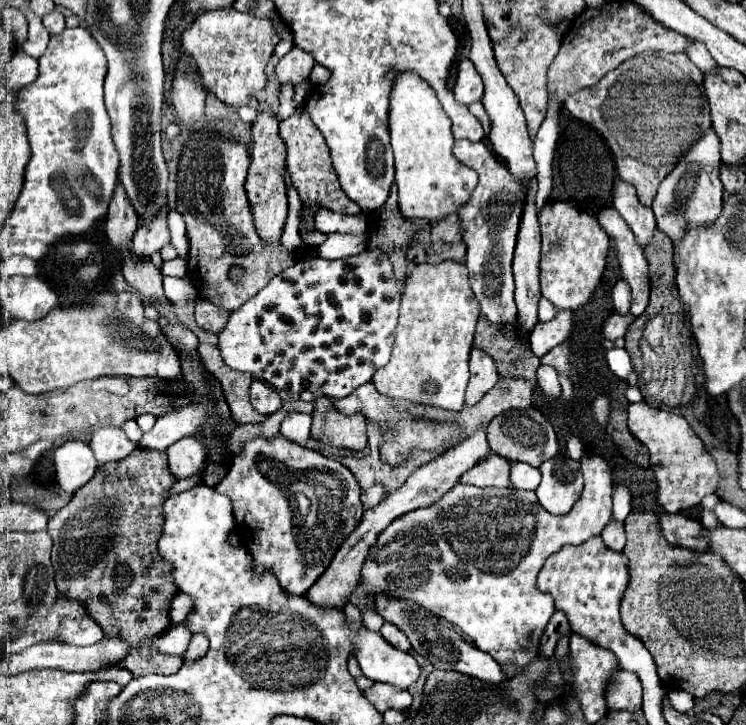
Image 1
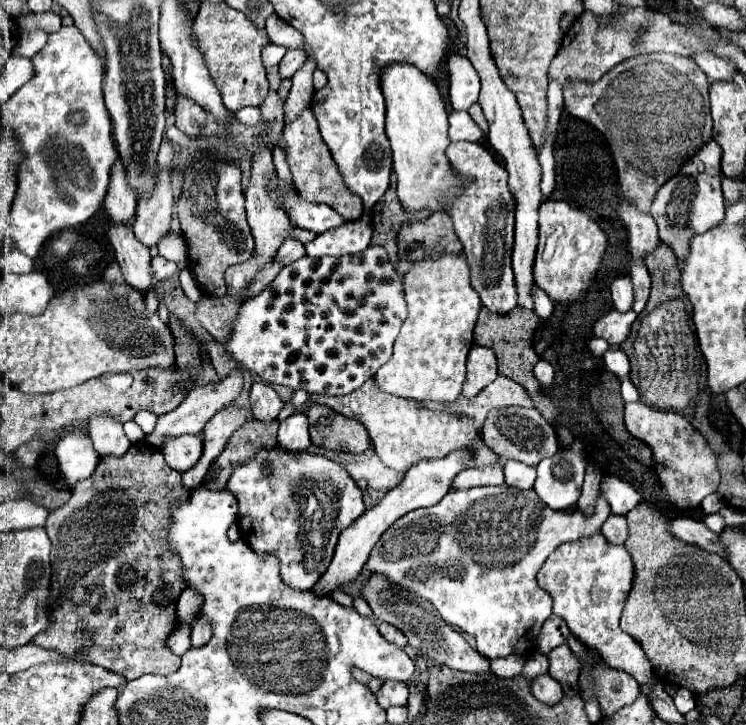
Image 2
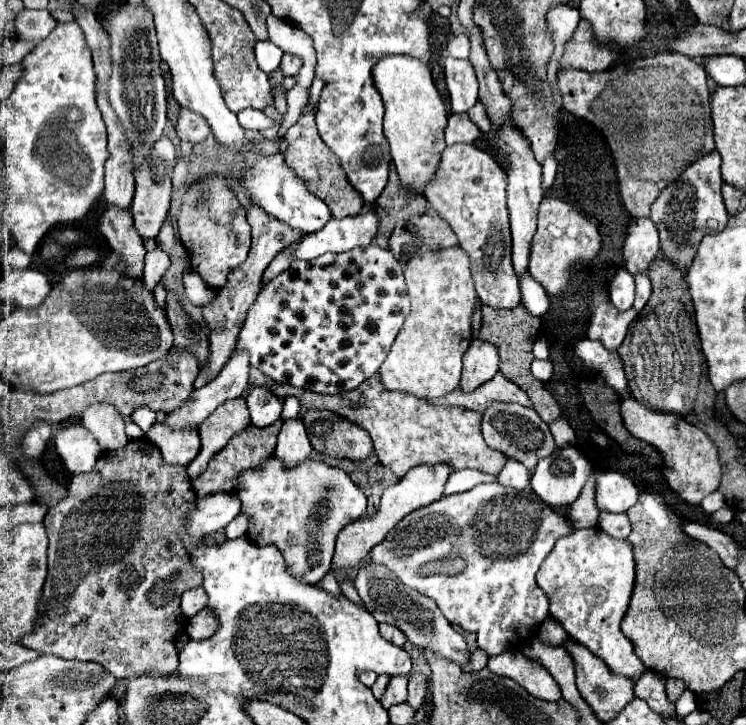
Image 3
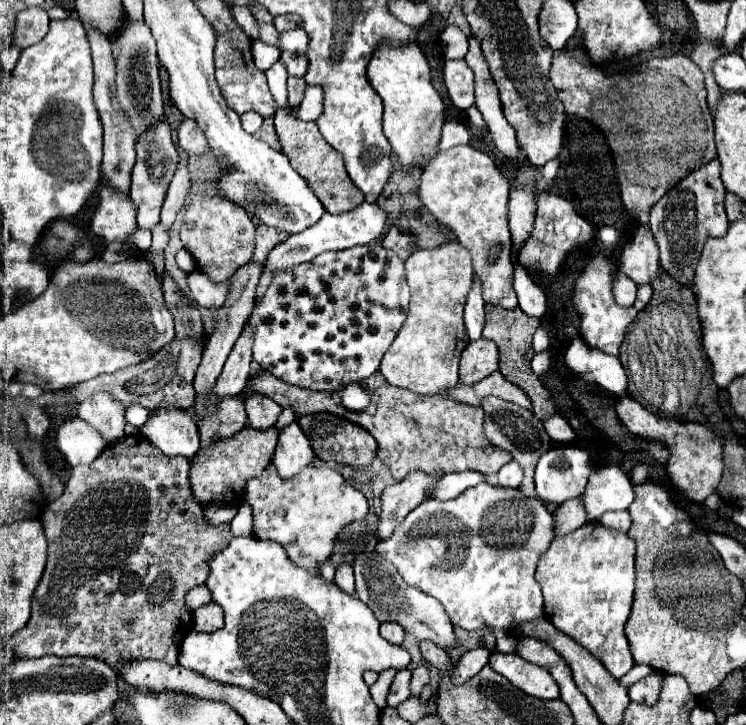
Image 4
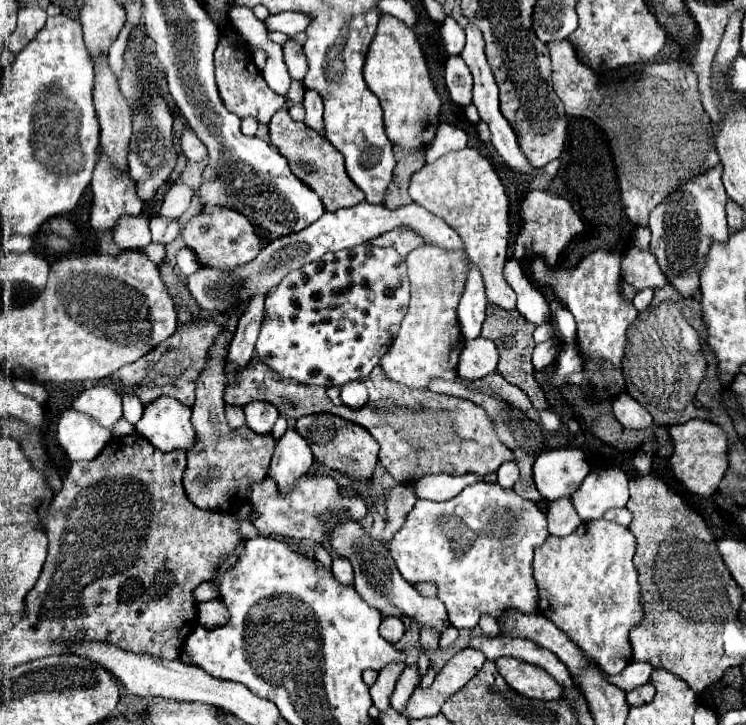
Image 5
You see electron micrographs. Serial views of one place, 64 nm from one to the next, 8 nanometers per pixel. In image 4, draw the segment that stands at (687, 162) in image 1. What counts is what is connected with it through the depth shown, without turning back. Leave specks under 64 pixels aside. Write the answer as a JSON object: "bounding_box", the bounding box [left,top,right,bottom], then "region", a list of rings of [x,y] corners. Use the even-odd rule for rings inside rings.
{"bounding_box":[650,158,728,286],"region":[[[716,158],[690,172],[688,178],[680,180],[680,184],[668,190],[650,210],[650,228],[660,248],[660,264],[672,278],[680,280],[686,286],[692,284],[694,268],[704,242],[710,236],[724,236],[728,230],[724,194],[726,188],[720,180],[720,160]]]}

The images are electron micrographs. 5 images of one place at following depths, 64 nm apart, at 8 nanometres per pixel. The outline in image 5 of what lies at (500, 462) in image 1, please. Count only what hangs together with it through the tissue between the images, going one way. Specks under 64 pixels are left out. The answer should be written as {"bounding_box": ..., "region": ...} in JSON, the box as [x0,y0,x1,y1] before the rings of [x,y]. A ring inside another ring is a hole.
{"bounding_box":[416,474,480,502],"region":[[[430,474],[430,476],[422,476],[416,480],[416,494],[418,498],[442,502],[442,500],[450,500],[458,496],[466,486],[476,484],[478,480],[480,476],[476,474],[460,474],[460,476]]]}

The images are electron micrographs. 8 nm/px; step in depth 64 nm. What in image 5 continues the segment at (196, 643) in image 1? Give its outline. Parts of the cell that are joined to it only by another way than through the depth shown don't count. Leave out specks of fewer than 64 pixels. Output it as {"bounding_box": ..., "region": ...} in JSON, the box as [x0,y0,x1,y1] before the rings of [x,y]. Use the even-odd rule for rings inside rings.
{"bounding_box":[198,600,230,630],"region":[[[210,600],[210,602],[204,602],[198,606],[198,624],[212,630],[212,628],[220,628],[228,622],[230,614],[228,614],[228,608],[220,602],[220,600]]]}

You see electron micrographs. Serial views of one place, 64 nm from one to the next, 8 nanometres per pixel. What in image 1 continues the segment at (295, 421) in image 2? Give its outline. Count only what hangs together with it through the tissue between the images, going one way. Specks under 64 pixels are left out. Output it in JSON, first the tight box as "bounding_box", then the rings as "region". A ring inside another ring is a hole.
{"bounding_box":[280,412,312,446],"region":[[[290,412],[280,426],[280,434],[300,446],[306,446],[308,438],[310,438],[310,424],[312,424],[312,416],[302,414],[302,412]]]}

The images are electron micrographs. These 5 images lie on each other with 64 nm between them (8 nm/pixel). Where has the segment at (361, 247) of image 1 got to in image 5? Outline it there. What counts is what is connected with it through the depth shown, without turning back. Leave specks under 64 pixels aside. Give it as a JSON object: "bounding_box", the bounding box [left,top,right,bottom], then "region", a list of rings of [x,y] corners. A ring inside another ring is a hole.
{"bounding_box":[188,202,464,312],"region":[[[360,202],[352,208],[342,208],[338,212],[324,212],[320,216],[320,220],[316,220],[312,226],[304,228],[302,232],[288,234],[288,236],[272,240],[268,244],[268,248],[264,248],[252,262],[238,266],[232,272],[218,272],[218,270],[202,266],[198,272],[188,276],[188,290],[202,310],[226,312],[230,308],[244,304],[246,300],[250,300],[256,294],[266,296],[272,288],[276,288],[276,284],[288,272],[302,268],[308,262],[318,260],[326,252],[338,252],[338,250],[354,248],[358,244],[366,244],[366,242],[378,238],[380,234],[394,230],[402,224],[410,226],[414,232],[424,236],[424,240],[432,246],[440,246],[440,248],[446,248],[446,250],[464,250],[460,236],[444,220],[430,214],[420,204],[408,204],[408,206],[402,206],[402,208],[396,208],[396,210],[388,210],[382,204]]]}

